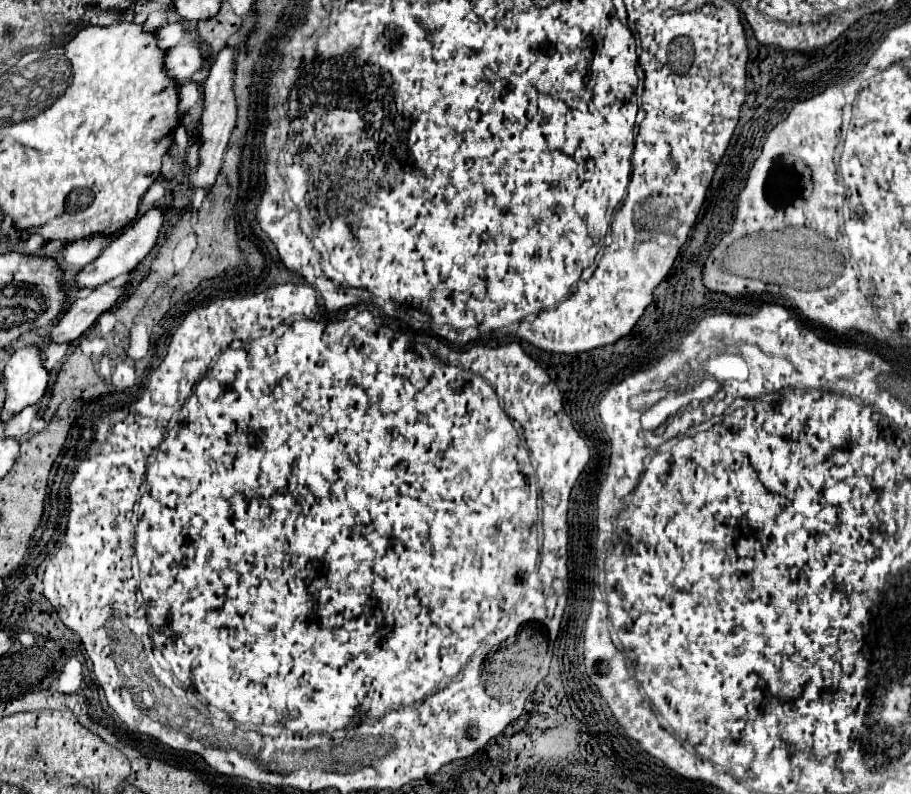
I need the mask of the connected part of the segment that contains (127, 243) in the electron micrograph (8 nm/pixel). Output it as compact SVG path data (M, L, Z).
M150 208L140 220L136 220L136 222L130 224L124 232L120 232L118 238L114 238L114 240L110 242L110 246L108 246L94 262L90 262L88 266L84 266L84 270L74 276L72 284L74 284L76 288L80 288L80 290L84 290L84 288L96 288L96 286L106 284L106 282L110 282L110 280L114 280L114 278L118 278L118 276L122 276L122 274L132 272L132 270L136 268L136 264L138 264L138 262L152 250L152 246L156 244L160 232L162 232L162 228L164 228L164 216L166 216L166 210L164 210L164 208Z

